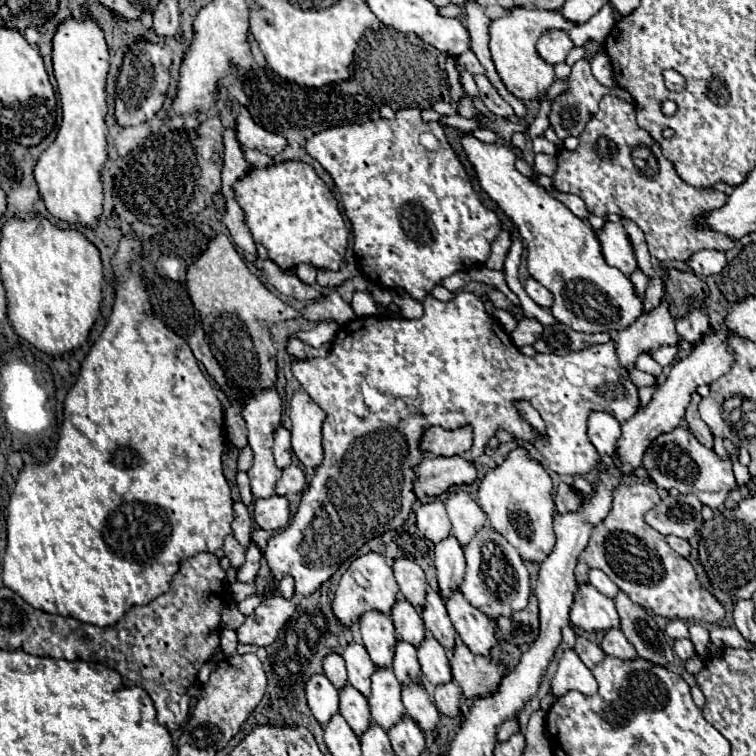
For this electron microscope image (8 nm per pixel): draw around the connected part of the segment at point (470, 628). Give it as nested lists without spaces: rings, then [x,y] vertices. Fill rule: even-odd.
[[[461,590],[451,592],[451,596],[445,600],[445,606],[455,630],[469,650],[475,654],[489,654],[497,644],[493,634],[495,622],[489,616],[483,616],[483,612],[479,612],[479,608],[475,608]]]

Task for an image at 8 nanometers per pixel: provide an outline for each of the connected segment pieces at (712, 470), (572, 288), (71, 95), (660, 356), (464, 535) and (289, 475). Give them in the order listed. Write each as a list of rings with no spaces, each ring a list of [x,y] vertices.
[[[675,428],[663,436],[657,436],[655,444],[651,444],[643,456],[643,466],[659,488],[677,488],[681,494],[695,494],[701,504],[713,510],[721,508],[729,490],[737,488],[733,476],[733,458],[721,458],[713,448],[699,444],[689,428]]]
[[[463,134],[461,144],[477,172],[481,188],[517,224],[527,246],[529,274],[553,294],[551,314],[555,320],[579,332],[619,332],[633,324],[643,312],[641,298],[625,274],[607,266],[593,228],[551,198],[545,188],[535,186],[527,176],[519,174],[509,146],[483,144],[471,134]]]
[[[85,10],[83,18],[63,20],[53,34],[53,70],[61,96],[63,120],[53,144],[37,158],[35,180],[47,210],[65,222],[95,226],[103,212],[103,186],[99,170],[105,152],[105,80],[109,70],[109,50],[95,16]]]
[[[663,346],[663,348],[657,348],[655,352],[649,352],[649,356],[651,356],[657,364],[661,364],[661,366],[671,364],[673,358],[675,358],[675,354],[677,354],[677,348],[675,348],[675,346]]]
[[[455,490],[445,500],[447,514],[453,526],[453,536],[459,540],[461,546],[465,546],[479,528],[487,526],[487,514],[479,508],[479,504],[471,498],[465,490]]]
[[[291,464],[291,466],[287,466],[285,470],[283,470],[283,476],[281,476],[281,480],[277,482],[277,486],[275,486],[275,494],[279,494],[279,496],[295,496],[295,494],[301,494],[303,490],[305,490],[305,486],[307,486],[307,482],[305,482],[305,474],[303,474],[303,470],[299,468],[299,466],[295,466],[295,464]]]

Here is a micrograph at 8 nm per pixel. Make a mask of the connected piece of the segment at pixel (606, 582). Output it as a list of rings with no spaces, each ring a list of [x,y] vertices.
[[[591,568],[591,570],[587,572],[587,576],[589,576],[589,582],[591,582],[599,592],[603,592],[605,596],[613,598],[613,596],[619,592],[619,588],[609,580],[609,576],[607,576],[605,572],[599,572],[597,568]]]

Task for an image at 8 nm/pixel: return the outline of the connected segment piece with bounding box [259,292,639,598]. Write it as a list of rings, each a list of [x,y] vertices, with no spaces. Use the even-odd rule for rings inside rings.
[[[457,292],[455,298],[451,302],[439,302],[435,300],[433,296],[427,296],[425,298],[425,314],[417,320],[405,320],[405,318],[393,318],[393,316],[369,316],[369,318],[355,318],[347,324],[343,324],[335,338],[333,338],[333,344],[331,344],[331,350],[325,358],[313,358],[313,360],[305,360],[305,362],[291,362],[293,364],[293,374],[295,378],[301,382],[303,390],[325,410],[327,418],[323,422],[323,450],[325,450],[325,458],[321,462],[321,466],[317,468],[311,484],[307,486],[307,490],[303,492],[301,496],[301,502],[299,502],[299,508],[293,516],[293,520],[279,532],[275,532],[269,540],[267,540],[267,548],[263,552],[267,564],[269,564],[269,570],[271,570],[271,580],[267,584],[265,590],[259,592],[259,598],[267,598],[267,596],[277,596],[281,594],[279,592],[279,582],[283,576],[291,576],[295,580],[295,594],[301,594],[301,596],[309,596],[311,592],[315,592],[325,580],[329,580],[335,570],[351,556],[355,554],[369,538],[375,538],[375,536],[381,536],[383,532],[389,532],[389,530],[395,530],[399,526],[403,526],[403,522],[407,520],[409,512],[411,512],[411,506],[415,502],[415,494],[413,494],[413,478],[415,478],[415,472],[413,468],[417,466],[417,442],[423,434],[425,428],[429,426],[447,426],[447,430],[455,430],[455,428],[463,428],[463,424],[471,424],[473,428],[473,448],[469,450],[470,456],[474,461],[481,463],[484,467],[493,469],[496,467],[494,462],[484,453],[485,446],[489,442],[491,436],[495,436],[497,428],[505,428],[507,432],[511,432],[515,438],[519,440],[531,440],[535,444],[535,448],[543,454],[545,458],[545,466],[557,474],[569,474],[569,476],[575,476],[575,474],[587,474],[591,472],[597,462],[599,462],[599,454],[595,450],[595,446],[589,442],[587,438],[587,416],[591,410],[603,410],[603,412],[609,412],[613,414],[619,424],[627,422],[635,412],[637,412],[637,406],[639,406],[639,396],[637,396],[637,388],[631,384],[629,376],[627,376],[627,370],[623,366],[619,366],[617,362],[617,356],[615,356],[615,342],[611,340],[609,344],[601,344],[601,346],[593,346],[593,348],[587,348],[583,352],[571,352],[567,356],[557,356],[557,354],[535,354],[533,358],[527,358],[525,354],[521,354],[519,348],[515,348],[515,344],[511,342],[511,336],[503,330],[503,326],[499,324],[497,318],[489,316],[483,302],[471,294],[471,292]],[[517,398],[525,398],[529,400],[541,414],[541,418],[545,420],[547,424],[547,438],[535,438],[531,426],[527,426],[519,414],[515,412],[513,408],[513,400]]]

